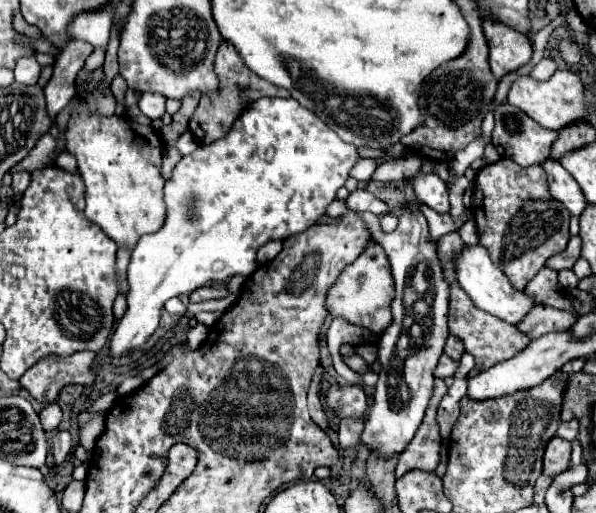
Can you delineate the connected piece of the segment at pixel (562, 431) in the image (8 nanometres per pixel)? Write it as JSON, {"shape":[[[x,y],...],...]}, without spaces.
{"shape":[[[566,421],[566,423],[560,423],[560,427],[558,427],[558,433],[556,435],[560,435],[562,439],[566,439],[566,441],[574,441],[576,439],[576,435],[578,435],[578,423],[576,421]]]}

